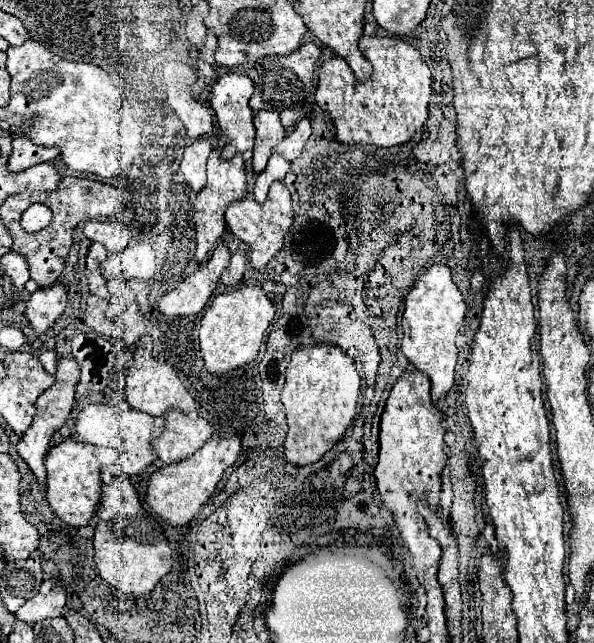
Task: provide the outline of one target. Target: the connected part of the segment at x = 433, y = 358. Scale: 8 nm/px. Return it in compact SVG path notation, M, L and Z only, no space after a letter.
M434 263L424 273L418 275L418 279L414 281L414 287L410 289L404 301L401 325L405 331L401 350L418 371L430 377L434 403L442 395L446 395L454 383L454 367L458 357L458 349L454 341L456 341L456 335L460 333L464 317L466 317L466 303L456 283L452 281L448 265Z

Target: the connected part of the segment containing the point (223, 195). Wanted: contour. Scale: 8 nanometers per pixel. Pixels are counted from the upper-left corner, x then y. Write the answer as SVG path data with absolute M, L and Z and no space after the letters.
M214 149L208 157L208 181L206 187L198 193L196 203L192 205L192 223L196 223L196 231L200 231L200 247L204 247L204 255L210 255L218 243L218 239L226 233L226 223L224 223L224 207L230 205L232 201L238 201L246 195L246 173L242 155L234 155L232 159L222 159L220 149Z

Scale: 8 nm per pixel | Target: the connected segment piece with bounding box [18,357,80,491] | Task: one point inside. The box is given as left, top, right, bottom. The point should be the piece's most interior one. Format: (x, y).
(54, 406)

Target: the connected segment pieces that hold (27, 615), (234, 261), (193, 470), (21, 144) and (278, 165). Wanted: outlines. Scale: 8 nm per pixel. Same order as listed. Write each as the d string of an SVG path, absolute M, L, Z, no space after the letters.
M46 579L46 581L42 581L38 593L16 611L16 617L20 621L34 625L34 623L48 619L48 617L60 617L64 605L66 605L64 587L60 587L52 579Z
M238 251L232 255L230 259L230 265L224 269L220 281L228 287L227 291L232 291L232 289L238 289L244 280L244 273L246 272L246 267L248 266L248 257L244 255L244 251Z
M220 433L214 435L192 457L156 469L148 481L146 503L170 525L186 525L198 513L198 509L210 499L224 471L236 463L240 451L242 445L238 437L222 437Z
M12 135L12 153L8 157L8 169L10 171L24 171L38 163L48 163L52 159L60 157L58 147L42 147L32 143L24 135Z
M272 153L266 169L256 177L256 183L254 183L254 197L258 203L264 203L268 189L274 181L284 179L284 175L288 173L288 167L290 167L290 163L286 159L282 159L280 153Z

